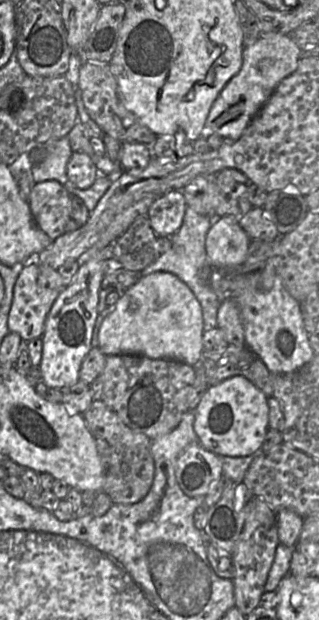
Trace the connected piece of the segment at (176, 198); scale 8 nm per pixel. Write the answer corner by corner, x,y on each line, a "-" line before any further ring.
181,190
159,196
149,207
147,217
158,236
171,237
182,225
187,203

